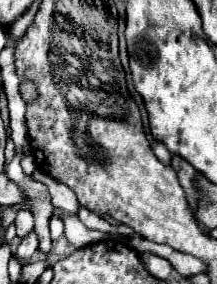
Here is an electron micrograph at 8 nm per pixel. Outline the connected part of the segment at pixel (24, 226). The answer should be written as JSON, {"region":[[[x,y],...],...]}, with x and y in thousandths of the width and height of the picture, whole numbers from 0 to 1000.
{"region":[[[92,729],[83,757],[74,757],[74,820],[83,820],[83,835],[120,835],[147,806],[157,806],[157,757],[129,736]]]}

